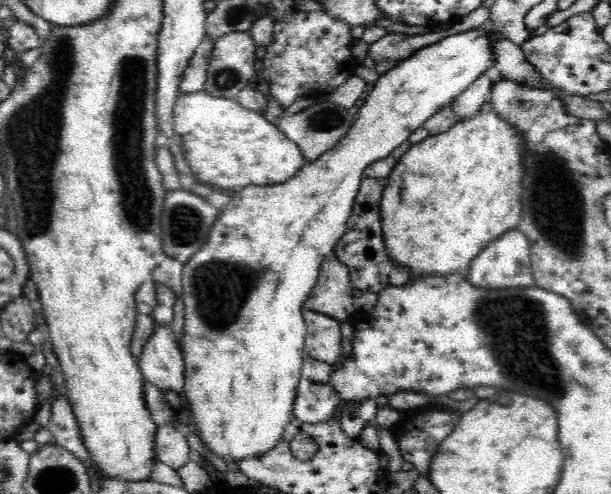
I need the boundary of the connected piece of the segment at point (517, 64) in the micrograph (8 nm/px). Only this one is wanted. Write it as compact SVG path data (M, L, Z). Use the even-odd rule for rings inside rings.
M489 21L485 25L487 25L486 29L492 29L492 32L488 34L490 37L488 41L492 43L494 66L500 71L500 76L542 90L543 80L540 73L526 60L521 45L514 44L498 29L490 27Z

